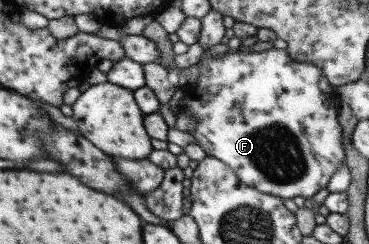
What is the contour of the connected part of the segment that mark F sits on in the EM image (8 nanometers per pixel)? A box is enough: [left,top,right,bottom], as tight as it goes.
[183,48,346,198]

